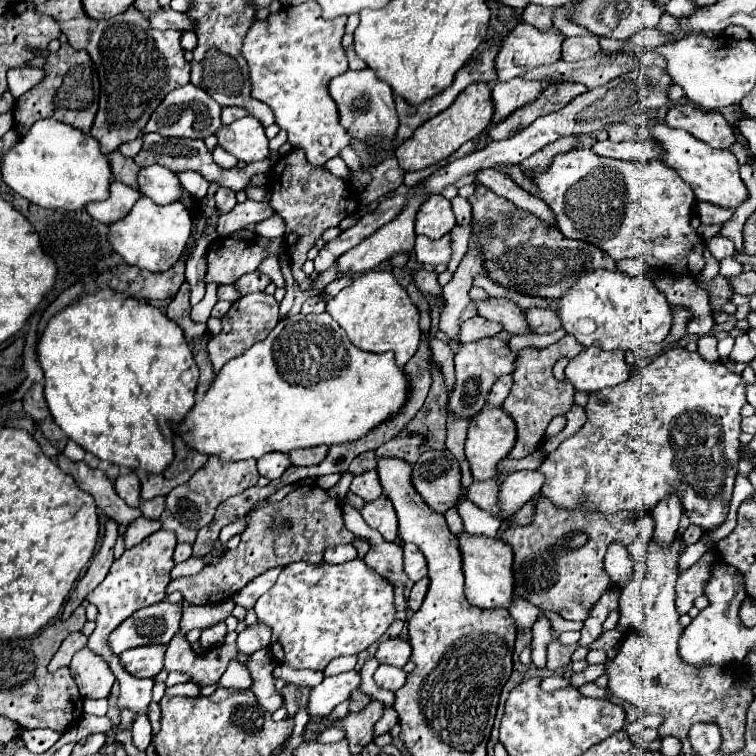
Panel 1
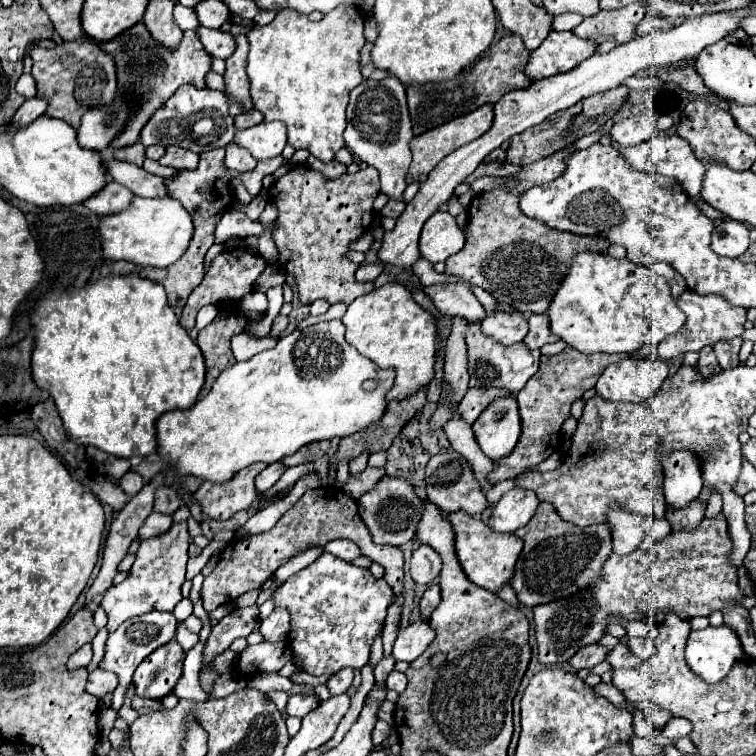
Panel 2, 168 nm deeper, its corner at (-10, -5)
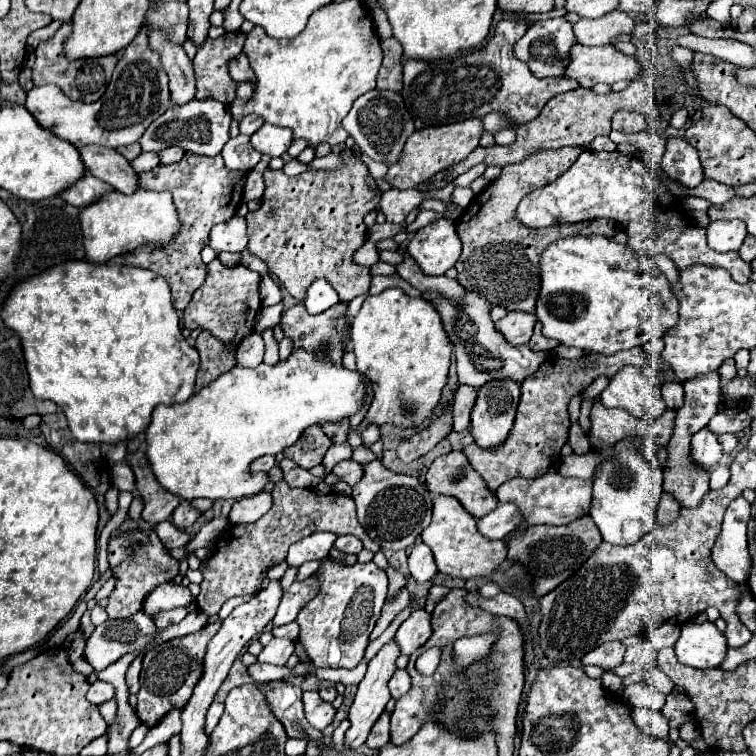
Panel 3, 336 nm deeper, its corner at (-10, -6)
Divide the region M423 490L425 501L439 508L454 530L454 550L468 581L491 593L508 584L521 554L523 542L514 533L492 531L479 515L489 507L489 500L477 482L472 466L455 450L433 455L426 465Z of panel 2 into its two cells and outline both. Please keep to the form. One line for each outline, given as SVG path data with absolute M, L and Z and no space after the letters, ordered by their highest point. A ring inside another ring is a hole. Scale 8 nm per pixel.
M455 450L438 453L429 459L422 489L427 489L427 495L424 493L425 501L433 503L443 513L463 510L469 515L479 516L489 507L489 500L477 482L472 466L463 455Z
M459 510L443 514L454 530L455 554L468 581L496 594L503 585L510 581L516 561L521 554L523 542L514 533L492 531L479 516L469 515L466 511Z

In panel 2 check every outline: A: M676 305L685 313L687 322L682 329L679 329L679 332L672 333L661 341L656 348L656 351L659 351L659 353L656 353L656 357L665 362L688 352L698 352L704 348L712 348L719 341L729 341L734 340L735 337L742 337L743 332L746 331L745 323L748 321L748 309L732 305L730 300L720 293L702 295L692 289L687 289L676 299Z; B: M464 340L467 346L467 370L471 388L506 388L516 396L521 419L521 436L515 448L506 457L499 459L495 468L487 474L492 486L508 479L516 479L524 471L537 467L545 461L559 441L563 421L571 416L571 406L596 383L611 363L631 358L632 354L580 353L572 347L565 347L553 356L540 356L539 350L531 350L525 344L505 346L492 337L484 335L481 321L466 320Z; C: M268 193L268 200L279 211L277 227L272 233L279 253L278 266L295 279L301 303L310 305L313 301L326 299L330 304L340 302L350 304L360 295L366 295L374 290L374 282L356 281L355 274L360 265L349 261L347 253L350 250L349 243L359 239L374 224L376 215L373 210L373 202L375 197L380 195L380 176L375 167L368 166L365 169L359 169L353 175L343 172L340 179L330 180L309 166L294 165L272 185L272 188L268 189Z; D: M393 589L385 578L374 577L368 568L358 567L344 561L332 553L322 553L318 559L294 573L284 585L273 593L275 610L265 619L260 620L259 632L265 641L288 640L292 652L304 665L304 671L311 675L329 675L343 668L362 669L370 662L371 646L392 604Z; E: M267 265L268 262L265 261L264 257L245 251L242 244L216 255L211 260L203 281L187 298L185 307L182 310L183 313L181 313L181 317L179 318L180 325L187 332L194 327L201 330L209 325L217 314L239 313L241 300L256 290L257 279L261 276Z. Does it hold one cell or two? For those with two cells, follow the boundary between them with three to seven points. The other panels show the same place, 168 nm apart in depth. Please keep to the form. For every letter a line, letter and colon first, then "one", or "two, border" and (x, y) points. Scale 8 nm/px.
A: one
B: two, border (540, 356), (537, 371), (515, 395)
C: one
D: two, border (275, 608), (277, 606), (284, 606), (288, 611), (289, 629), (287, 638)
E: two, border (221, 312), (213, 304), (206, 304), (196, 314), (196, 326)

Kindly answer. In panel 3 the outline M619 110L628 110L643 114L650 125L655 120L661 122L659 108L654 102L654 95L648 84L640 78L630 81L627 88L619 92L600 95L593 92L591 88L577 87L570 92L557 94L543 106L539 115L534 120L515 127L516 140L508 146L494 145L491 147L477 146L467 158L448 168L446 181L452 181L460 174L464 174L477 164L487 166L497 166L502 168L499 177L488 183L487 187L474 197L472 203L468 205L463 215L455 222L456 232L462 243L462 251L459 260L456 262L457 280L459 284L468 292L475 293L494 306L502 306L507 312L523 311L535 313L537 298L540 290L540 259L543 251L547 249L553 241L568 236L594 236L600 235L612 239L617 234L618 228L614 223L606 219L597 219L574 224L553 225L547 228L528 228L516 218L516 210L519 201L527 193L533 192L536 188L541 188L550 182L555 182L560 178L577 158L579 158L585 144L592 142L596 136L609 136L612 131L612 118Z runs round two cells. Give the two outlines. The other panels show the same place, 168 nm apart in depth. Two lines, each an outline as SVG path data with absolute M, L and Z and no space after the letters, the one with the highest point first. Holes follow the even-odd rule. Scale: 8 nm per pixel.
M640 78L630 81L627 88L619 92L600 95L591 88L577 87L570 92L557 94L543 106L539 115L534 120L515 127L516 140L508 146L494 145L491 147L477 146L467 158L448 168L446 181L452 181L460 174L464 174L477 164L497 166L502 168L509 164L518 164L531 154L542 150L557 150L565 146L585 146L592 142L596 136L609 136L612 131L612 118L619 110L628 110L643 114L650 125L655 120L661 122L659 108L654 102L654 95L648 84Z
M565 146L557 150L542 150L531 154L523 162L509 164L499 177L474 197L463 215L455 222L456 232L462 243L462 251L456 262L457 280L468 292L475 293L494 306L502 306L507 312L535 313L540 290L540 259L543 251L553 241L568 236L600 235L612 239L618 228L606 219L574 224L553 225L547 228L528 228L516 218L519 201L533 192L560 178L577 158L583 148Z

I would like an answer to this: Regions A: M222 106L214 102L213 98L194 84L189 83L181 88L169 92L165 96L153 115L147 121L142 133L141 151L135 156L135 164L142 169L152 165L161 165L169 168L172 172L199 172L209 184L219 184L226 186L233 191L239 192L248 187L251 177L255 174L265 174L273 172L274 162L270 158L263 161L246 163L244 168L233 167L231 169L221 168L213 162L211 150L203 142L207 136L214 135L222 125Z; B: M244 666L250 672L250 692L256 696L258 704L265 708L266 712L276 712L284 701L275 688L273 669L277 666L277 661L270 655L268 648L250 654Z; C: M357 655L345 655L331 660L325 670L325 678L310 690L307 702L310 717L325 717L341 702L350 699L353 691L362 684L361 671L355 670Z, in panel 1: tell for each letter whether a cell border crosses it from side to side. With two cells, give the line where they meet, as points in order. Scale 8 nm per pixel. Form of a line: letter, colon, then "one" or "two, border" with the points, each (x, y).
A: two, border (144, 133), (157, 131), (163, 136), (185, 136), (202, 139)
B: one
C: two, border (354, 669), (348, 669), (326, 677)

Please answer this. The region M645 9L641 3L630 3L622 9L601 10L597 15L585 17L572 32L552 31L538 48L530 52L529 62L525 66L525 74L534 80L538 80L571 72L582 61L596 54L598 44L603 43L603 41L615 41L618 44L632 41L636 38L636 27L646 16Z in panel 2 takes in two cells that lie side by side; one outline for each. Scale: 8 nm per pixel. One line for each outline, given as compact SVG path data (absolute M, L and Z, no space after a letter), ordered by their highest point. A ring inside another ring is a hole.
M630 3L622 9L601 10L597 15L585 17L572 33L575 33L576 37L590 39L598 44L603 41L628 43L636 38L635 29L646 16L645 9L641 3Z
M552 31L541 45L530 52L525 74L534 80L571 72L582 61L596 54L598 43L576 37L571 31Z

